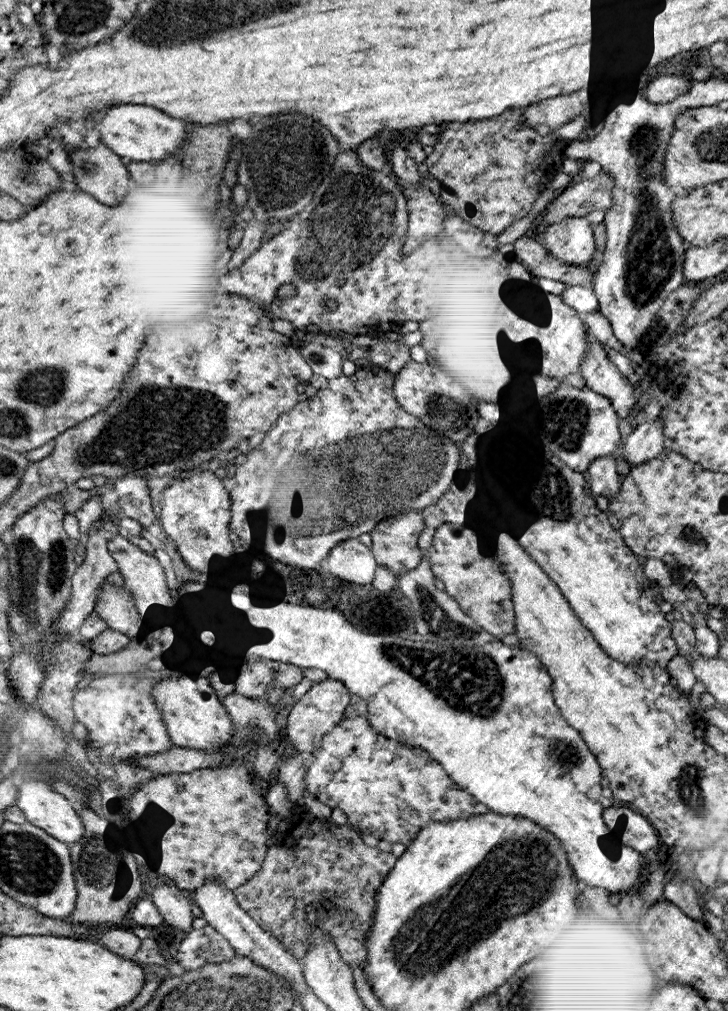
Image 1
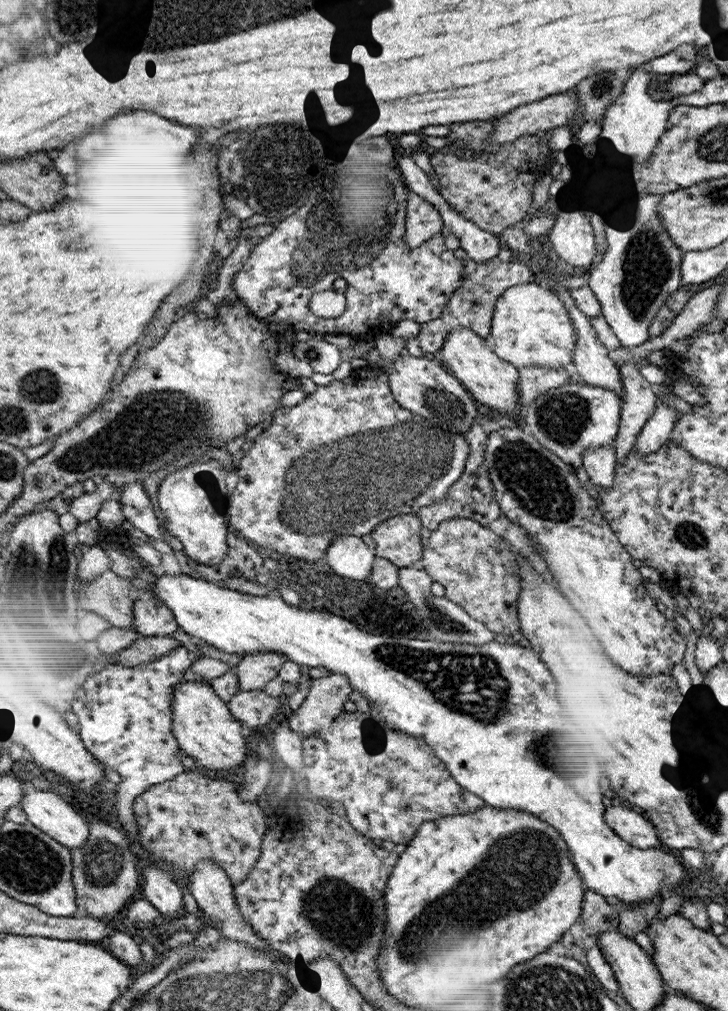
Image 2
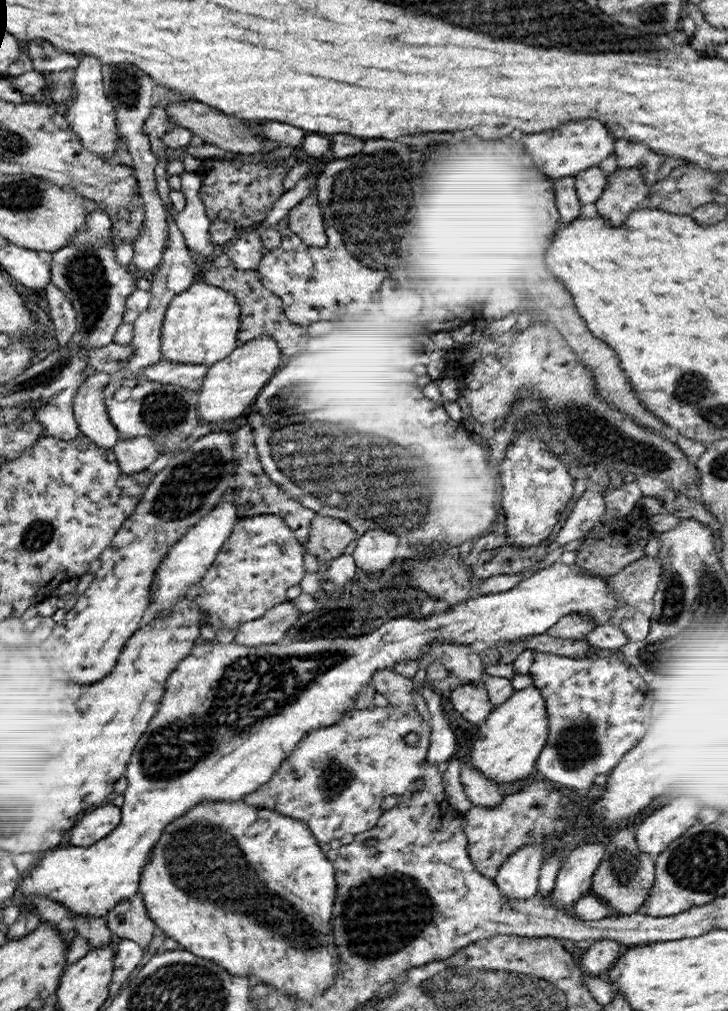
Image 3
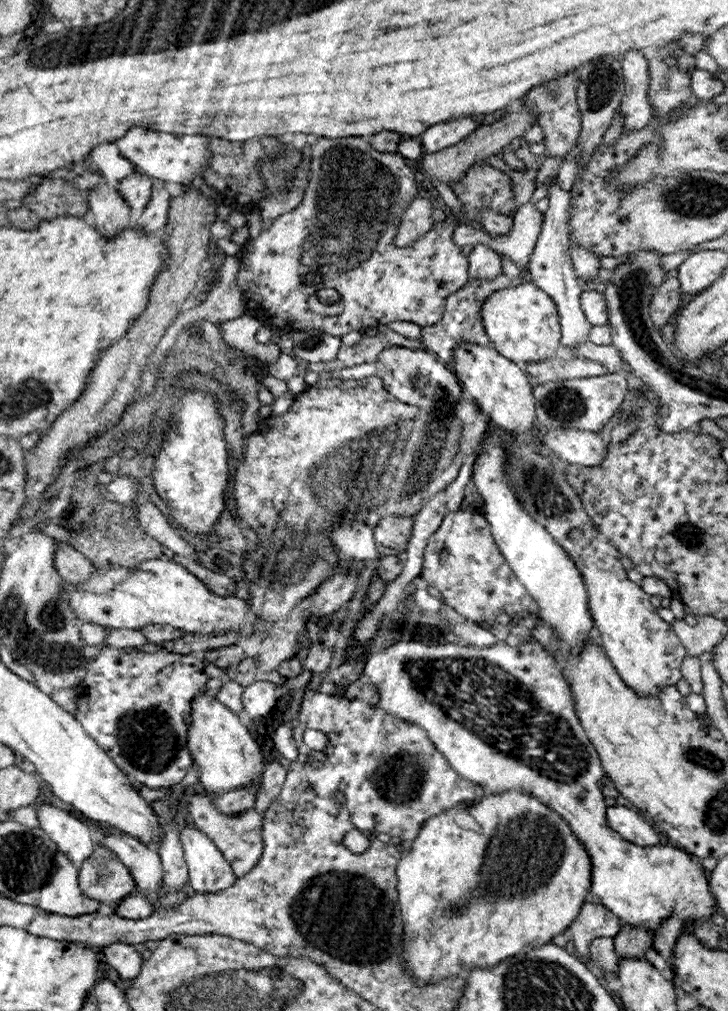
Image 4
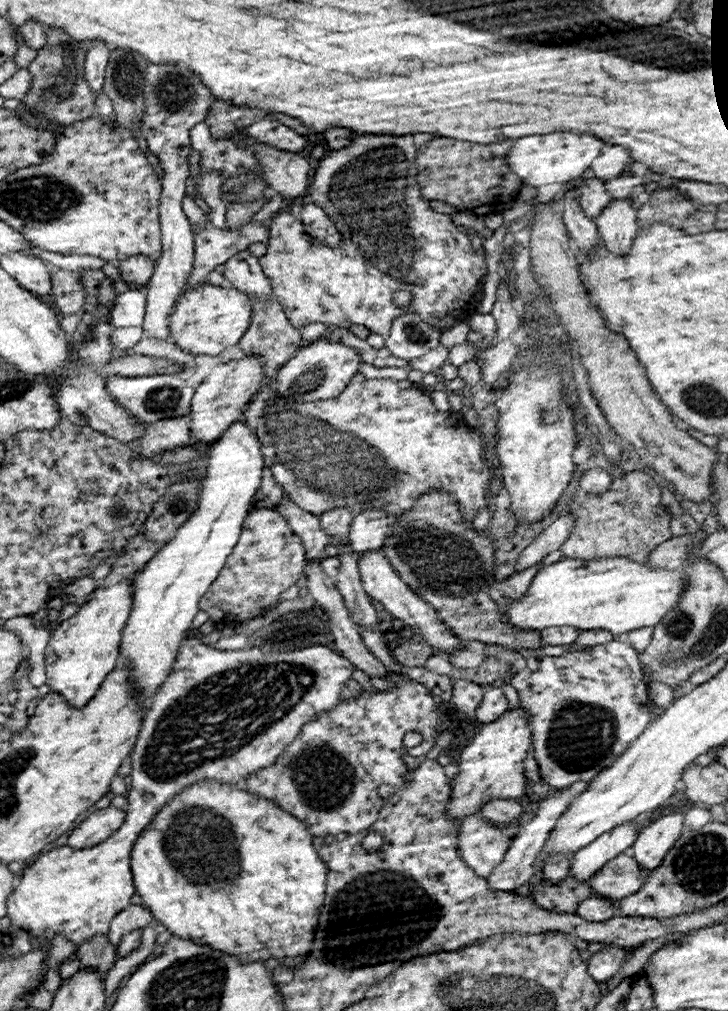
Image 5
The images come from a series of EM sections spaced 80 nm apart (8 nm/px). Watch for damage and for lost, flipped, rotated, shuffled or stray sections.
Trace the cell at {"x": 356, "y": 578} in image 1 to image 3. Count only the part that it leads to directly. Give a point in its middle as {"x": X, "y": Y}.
{"x": 376, "y": 549}

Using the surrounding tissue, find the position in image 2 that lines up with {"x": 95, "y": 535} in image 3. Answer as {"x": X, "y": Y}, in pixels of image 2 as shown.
{"x": 632, "y": 535}

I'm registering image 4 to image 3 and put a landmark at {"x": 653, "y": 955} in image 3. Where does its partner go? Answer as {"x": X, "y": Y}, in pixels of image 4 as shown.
{"x": 74, "y": 955}

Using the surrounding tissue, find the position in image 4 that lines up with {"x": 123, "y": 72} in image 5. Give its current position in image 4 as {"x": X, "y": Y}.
{"x": 604, "y": 72}

